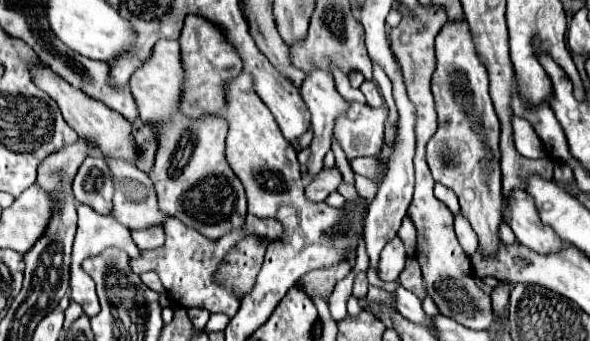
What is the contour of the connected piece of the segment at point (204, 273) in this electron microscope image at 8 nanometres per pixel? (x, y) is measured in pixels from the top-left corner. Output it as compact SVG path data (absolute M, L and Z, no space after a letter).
M246 215L244 225L240 229L234 229L216 241L186 227L182 221L178 221L174 217L166 219L164 233L166 233L166 243L162 247L144 250L139 259L130 261L132 271L136 275L140 275L144 271L156 271L160 275L160 281L166 287L166 293L182 307L204 307L210 313L224 312L229 318L237 313L241 302L234 291L220 285L214 278L216 271L222 265L222 259L226 257L226 251L234 249L234 245L238 245L248 235L256 235L256 237L268 239L268 241L284 239L284 227L282 227L282 223L278 223L278 219L258 219L256 215Z

